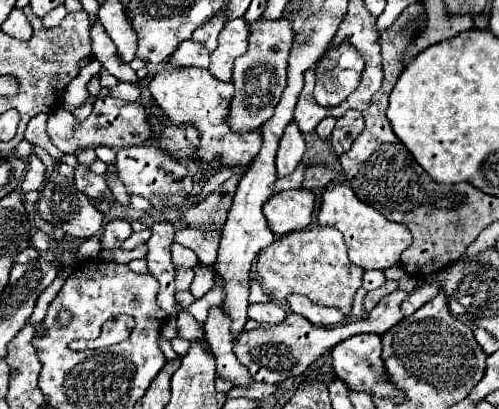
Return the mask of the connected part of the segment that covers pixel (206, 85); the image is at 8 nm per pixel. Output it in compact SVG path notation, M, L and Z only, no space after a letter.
M165 63L163 71L159 75L155 75L149 83L149 91L155 99L155 103L165 111L165 115L169 117L171 123L175 125L193 125L199 133L199 145L197 149L193 151L193 161L199 165L199 173L201 173L201 179L203 179L203 173L209 173L209 171L219 171L223 167L243 167L249 165L249 159L257 157L259 149L261 149L261 129L251 129L249 133L233 133L229 129L229 101L233 99L233 85L231 83L223 83L219 79L215 79L209 71L205 69L173 69Z

